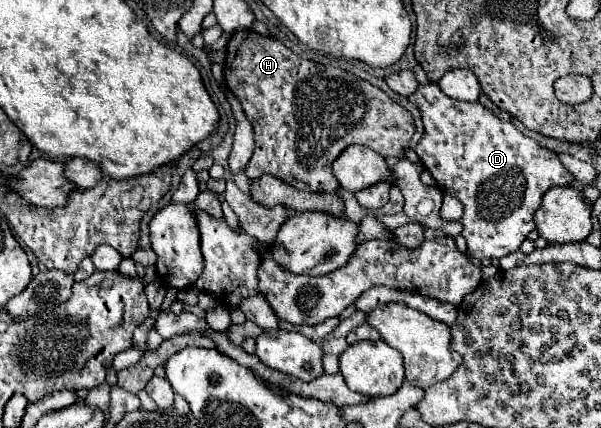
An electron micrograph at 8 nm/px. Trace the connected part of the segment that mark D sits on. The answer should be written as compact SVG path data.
M436 83L420 85L414 95L408 97L414 105L418 105L424 121L424 135L416 145L416 153L436 183L444 193L456 197L464 205L464 213L460 217L462 237L468 243L470 255L478 259L500 259L520 247L530 231L534 231L532 215L542 203L544 193L556 185L570 185L574 175L560 163L558 155L550 149L540 147L534 139L522 135L510 121L498 119L478 101L456 101L438 91Z

